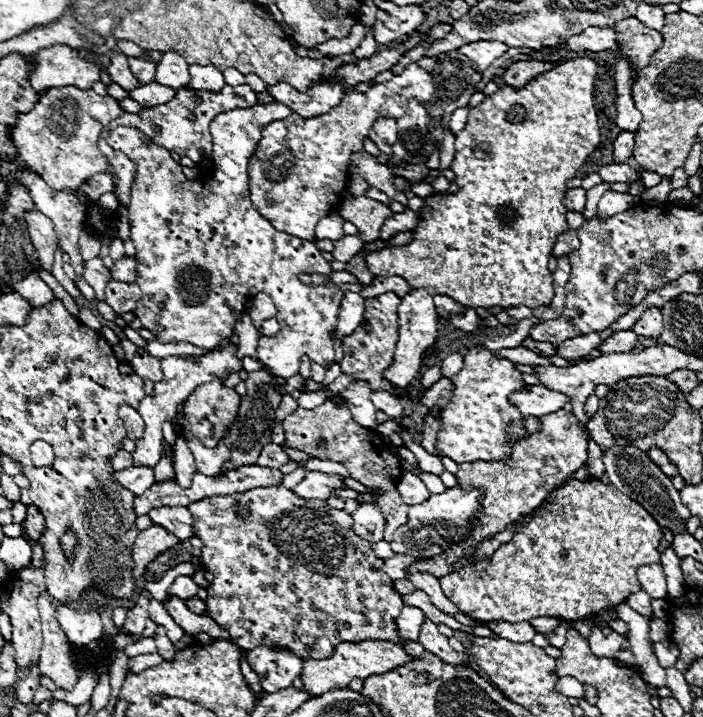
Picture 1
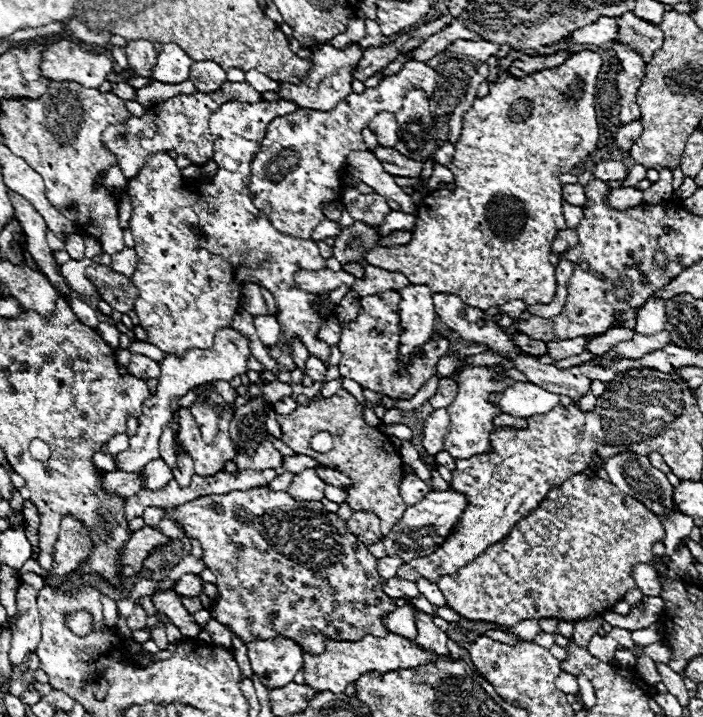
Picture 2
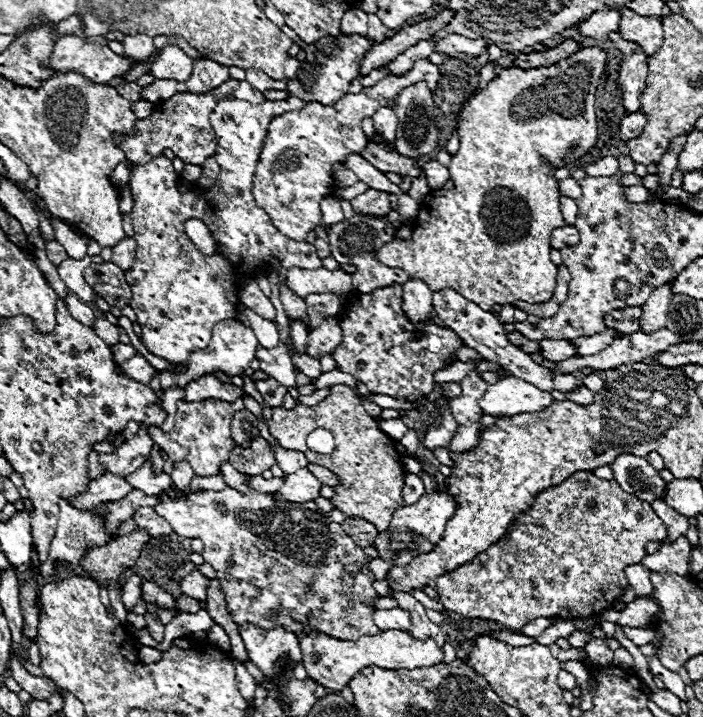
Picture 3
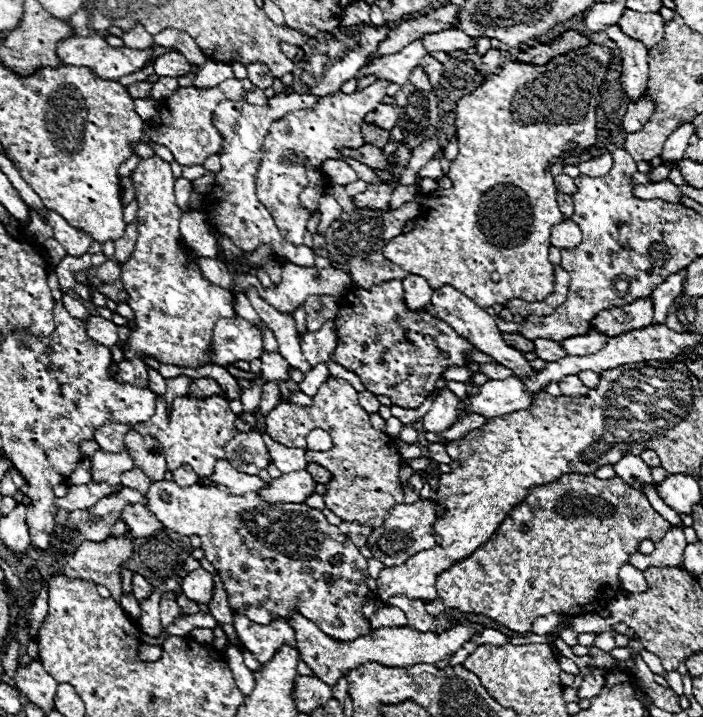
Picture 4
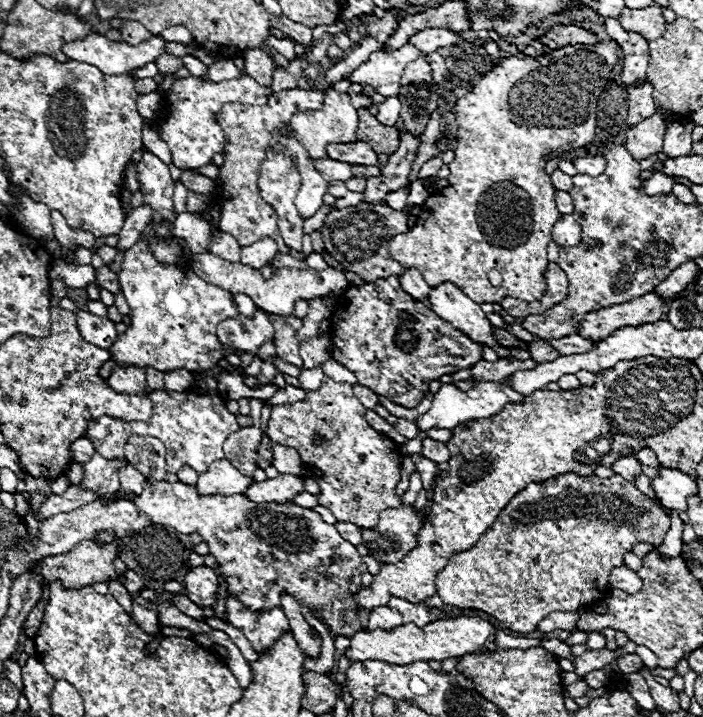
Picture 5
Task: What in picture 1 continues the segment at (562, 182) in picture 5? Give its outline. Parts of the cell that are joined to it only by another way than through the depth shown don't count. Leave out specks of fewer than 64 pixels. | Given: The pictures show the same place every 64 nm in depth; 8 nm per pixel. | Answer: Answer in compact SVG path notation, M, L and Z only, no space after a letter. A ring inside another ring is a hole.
M570 188L570 190L566 190L564 204L566 204L568 210L582 212L584 204L586 204L586 190L584 188Z

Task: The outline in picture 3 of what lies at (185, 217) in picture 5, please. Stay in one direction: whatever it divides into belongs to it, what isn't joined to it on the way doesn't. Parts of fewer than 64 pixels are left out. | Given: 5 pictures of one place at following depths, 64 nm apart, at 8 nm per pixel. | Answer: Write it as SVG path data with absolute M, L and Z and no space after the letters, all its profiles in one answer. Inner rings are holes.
M190 218L184 222L184 232L190 238L190 242L202 252L204 256L214 256L214 238L210 236L210 230L206 224L198 218Z

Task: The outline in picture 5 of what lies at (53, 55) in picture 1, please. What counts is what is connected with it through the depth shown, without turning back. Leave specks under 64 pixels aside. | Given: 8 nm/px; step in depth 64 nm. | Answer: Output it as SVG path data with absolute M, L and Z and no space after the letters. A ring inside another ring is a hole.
M90 34L84 40L74 40L70 44L62 46L62 52L70 60L86 62L102 72L116 76L130 72L134 68L142 68L148 62L154 62L160 54L166 52L166 42L160 36L152 36L150 40L130 46L126 42L114 42L108 40L102 34Z

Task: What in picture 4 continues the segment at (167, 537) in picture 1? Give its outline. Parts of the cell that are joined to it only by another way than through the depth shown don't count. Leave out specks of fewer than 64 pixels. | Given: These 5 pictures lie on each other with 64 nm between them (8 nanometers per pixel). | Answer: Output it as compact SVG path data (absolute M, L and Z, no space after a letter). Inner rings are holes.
M126 536L120 538L108 538L104 542L90 542L84 540L78 550L74 554L64 554L54 562L54 572L70 578L78 578L78 580L92 580L96 584L104 584L110 595L116 602L120 602L122 591L122 582L120 579L120 566L124 560L128 560L132 556L132 540Z

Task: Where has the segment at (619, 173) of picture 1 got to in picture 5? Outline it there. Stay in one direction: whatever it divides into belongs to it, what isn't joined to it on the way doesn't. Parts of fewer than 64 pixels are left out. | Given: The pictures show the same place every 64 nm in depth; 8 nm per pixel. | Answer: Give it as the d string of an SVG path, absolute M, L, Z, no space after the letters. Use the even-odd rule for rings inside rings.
M584 156L584 158L576 158L574 168L578 174L588 174L588 176L598 176L604 172L606 160L604 156Z

